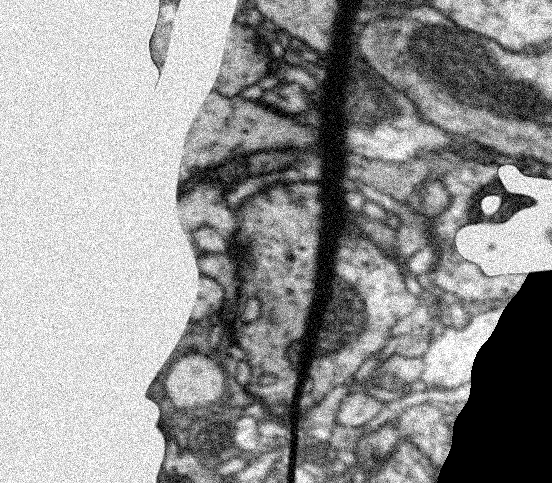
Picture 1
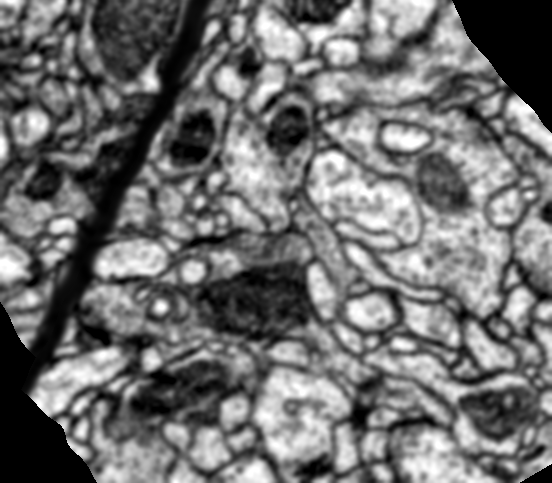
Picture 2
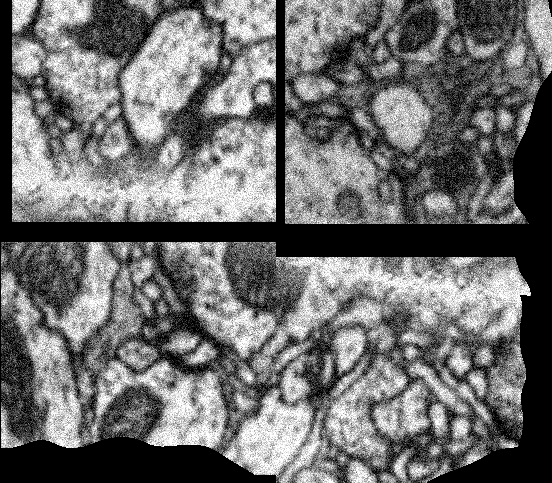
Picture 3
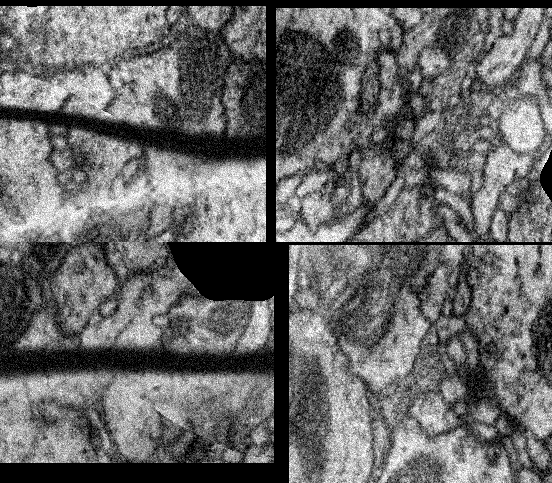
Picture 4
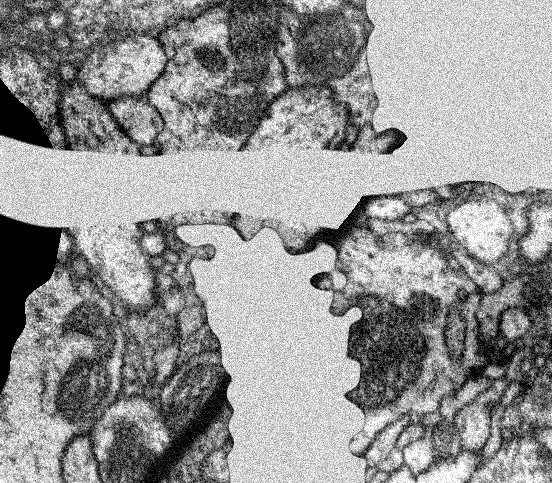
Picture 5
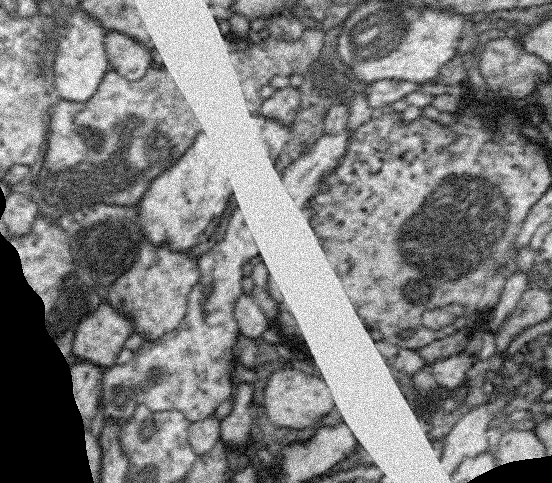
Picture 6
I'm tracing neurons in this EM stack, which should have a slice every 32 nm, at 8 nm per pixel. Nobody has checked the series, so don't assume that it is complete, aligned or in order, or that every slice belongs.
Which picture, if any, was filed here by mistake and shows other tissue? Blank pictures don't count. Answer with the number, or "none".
2

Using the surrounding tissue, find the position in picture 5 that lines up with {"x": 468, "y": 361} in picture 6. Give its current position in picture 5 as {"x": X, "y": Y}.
{"x": 507, "y": 345}

